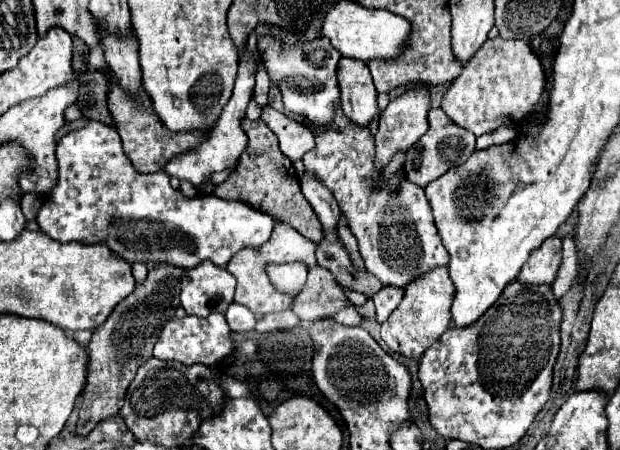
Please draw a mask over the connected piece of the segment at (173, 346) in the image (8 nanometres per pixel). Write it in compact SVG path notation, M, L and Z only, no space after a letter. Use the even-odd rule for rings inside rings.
M213 312L207 318L185 316L181 320L175 318L169 324L165 324L163 332L159 334L159 340L155 342L153 356L161 358L161 360L177 360L185 366L191 366L191 364L197 364L197 362L201 362L205 366L213 366L223 356L227 356L231 350L233 350L231 330L225 322L225 316L221 312Z

